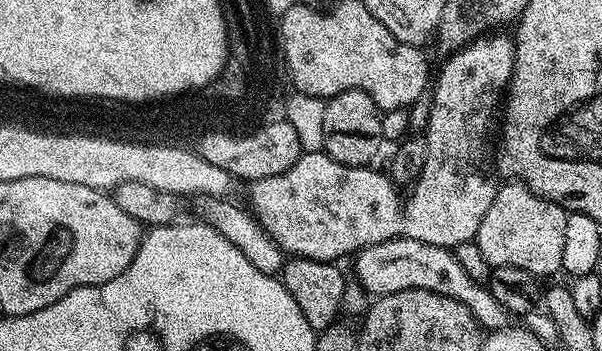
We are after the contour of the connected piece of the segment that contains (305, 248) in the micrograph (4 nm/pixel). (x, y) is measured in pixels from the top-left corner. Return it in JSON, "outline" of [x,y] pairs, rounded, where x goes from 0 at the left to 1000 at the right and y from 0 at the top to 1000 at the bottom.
{"outline":[[[826,85],[817,97],[807,97],[792,105],[791,114],[782,117],[781,125],[772,128],[771,137],[762,137],[756,148],[744,151],[738,162],[739,174],[733,182],[733,197],[724,197],[723,225],[716,239],[716,274],[719,262],[719,285],[716,282],[718,339],[709,356],[709,396],[713,402],[713,436],[709,439],[709,462],[703,473],[699,501],[696,510],[686,516],[683,533],[678,538],[679,561],[673,573],[666,573],[661,527],[654,524],[651,510],[638,487],[625,490],[625,476],[608,473],[605,479],[591,479],[590,473],[575,473],[550,453],[540,430],[510,433],[502,430],[500,444],[490,462],[490,473],[483,473],[477,484],[470,484],[470,496],[457,496],[450,507],[430,507],[419,516],[412,527],[414,558],[420,567],[420,587],[417,584],[417,604],[425,615],[429,635],[435,641],[447,661],[455,689],[468,709],[473,724],[485,724],[493,735],[505,735],[510,741],[543,741],[548,746],[565,744],[565,729],[585,732],[588,724],[600,715],[600,709],[628,695],[630,689],[643,689],[645,684],[658,684],[663,672],[674,672],[678,684],[694,684],[696,689],[709,689],[716,701],[729,701],[731,707],[743,707],[756,712],[769,689],[777,684],[791,687],[792,658],[796,655],[796,632],[802,632],[804,615],[809,610],[816,575],[822,575],[822,553],[826,550],[829,524],[827,516],[819,516],[819,479],[822,490],[822,467],[812,459],[812,373],[821,373],[822,342],[819,353],[819,328],[827,328],[829,311],[836,296],[836,276],[841,271],[846,248],[846,228],[852,217],[852,191],[855,188],[855,154],[859,151],[855,134],[855,114],[850,100],[837,103],[837,88]]]}

